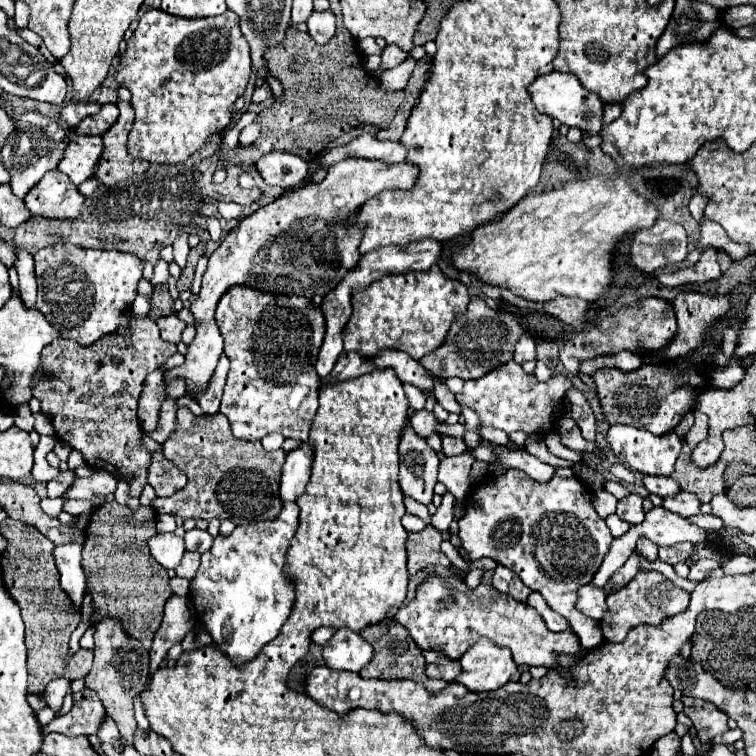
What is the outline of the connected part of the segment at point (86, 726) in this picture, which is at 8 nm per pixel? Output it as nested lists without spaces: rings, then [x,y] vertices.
[[[85,688],[81,692],[75,692],[75,704],[71,712],[57,716],[49,726],[43,728],[43,736],[49,732],[61,732],[65,736],[91,736],[101,726],[101,720],[105,720],[107,712],[99,700],[99,696]]]

